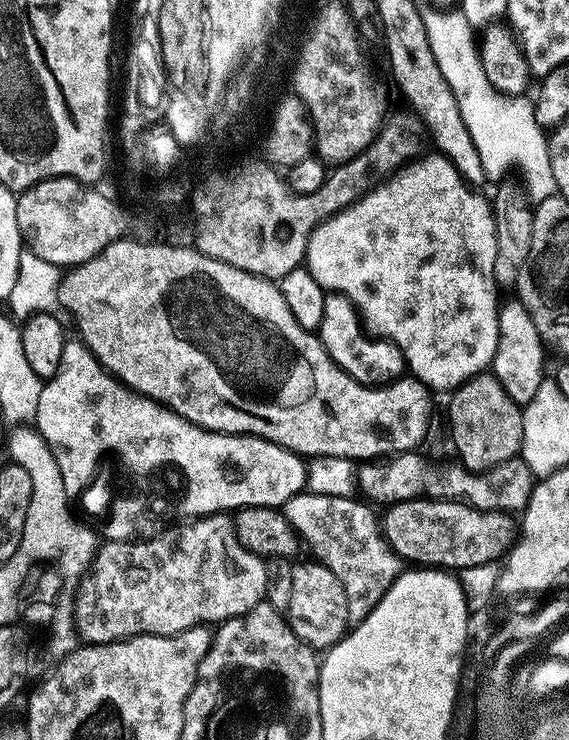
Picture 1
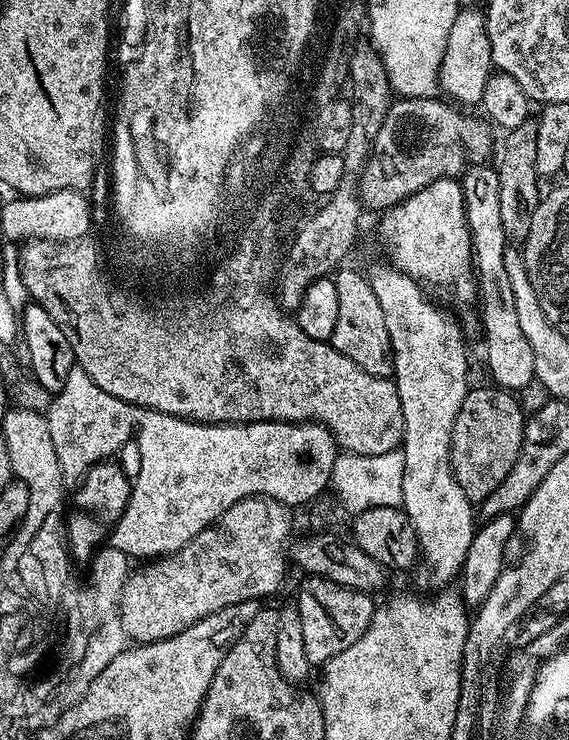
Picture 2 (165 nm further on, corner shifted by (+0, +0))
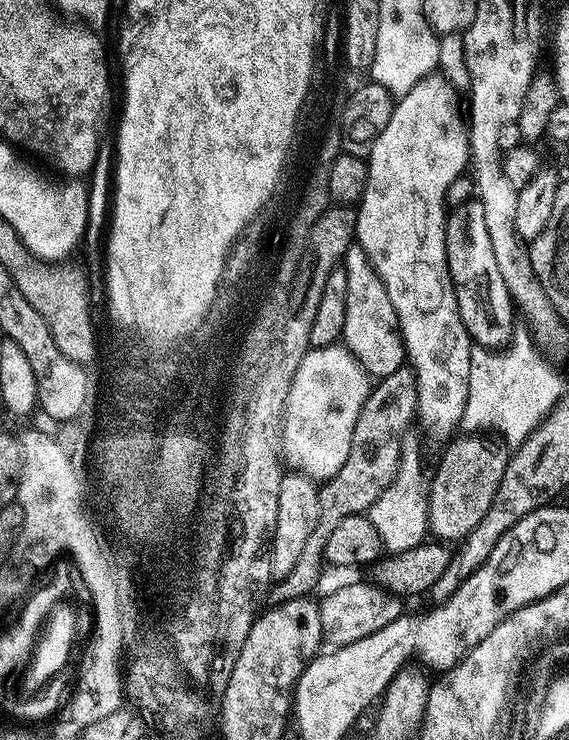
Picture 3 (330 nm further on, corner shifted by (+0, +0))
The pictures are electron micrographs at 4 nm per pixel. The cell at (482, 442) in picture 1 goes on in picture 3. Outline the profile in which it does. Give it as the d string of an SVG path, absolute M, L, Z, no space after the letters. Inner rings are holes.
M488 434L464 435L468 436L457 435L443 445L440 465L432 476L432 488L430 484L428 526L431 535L440 542L465 540L470 530L482 522L490 502L494 502L494 494L498 494L498 482L502 482L510 459L508 445L499 439L491 440Z

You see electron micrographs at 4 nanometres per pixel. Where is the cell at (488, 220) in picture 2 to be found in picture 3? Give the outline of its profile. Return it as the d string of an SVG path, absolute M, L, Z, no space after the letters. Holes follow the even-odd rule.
M473 198L462 202L462 206L452 208L447 213L444 222L444 233L446 234L446 262L448 263L448 273L452 279L452 285L456 287L458 314L472 338L473 345L489 350L503 349L514 336L512 333L514 305L506 290L506 282L502 282L502 273L498 271L498 261L494 258L490 233L486 227L486 213L482 211L480 199Z

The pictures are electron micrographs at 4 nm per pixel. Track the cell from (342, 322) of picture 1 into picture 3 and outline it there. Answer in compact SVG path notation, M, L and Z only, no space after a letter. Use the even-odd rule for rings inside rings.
M359 246L348 249L342 267L346 274L346 326L342 343L364 367L369 377L379 378L394 374L394 370L405 367L406 364L404 339L400 333L394 302L390 302L390 294L386 294L386 286L380 281Z

